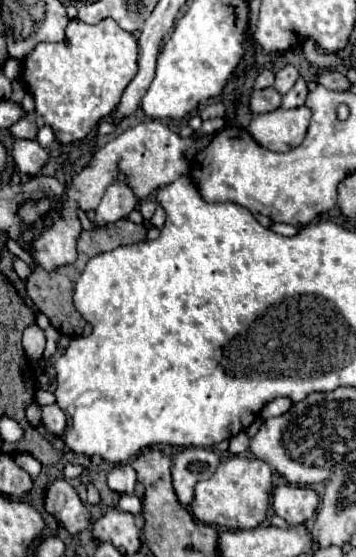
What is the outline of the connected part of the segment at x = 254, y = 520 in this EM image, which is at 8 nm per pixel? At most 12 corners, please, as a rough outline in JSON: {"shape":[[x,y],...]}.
{"shape":[[231,456],[195,486],[197,520],[257,528],[269,510],[273,472]]}

